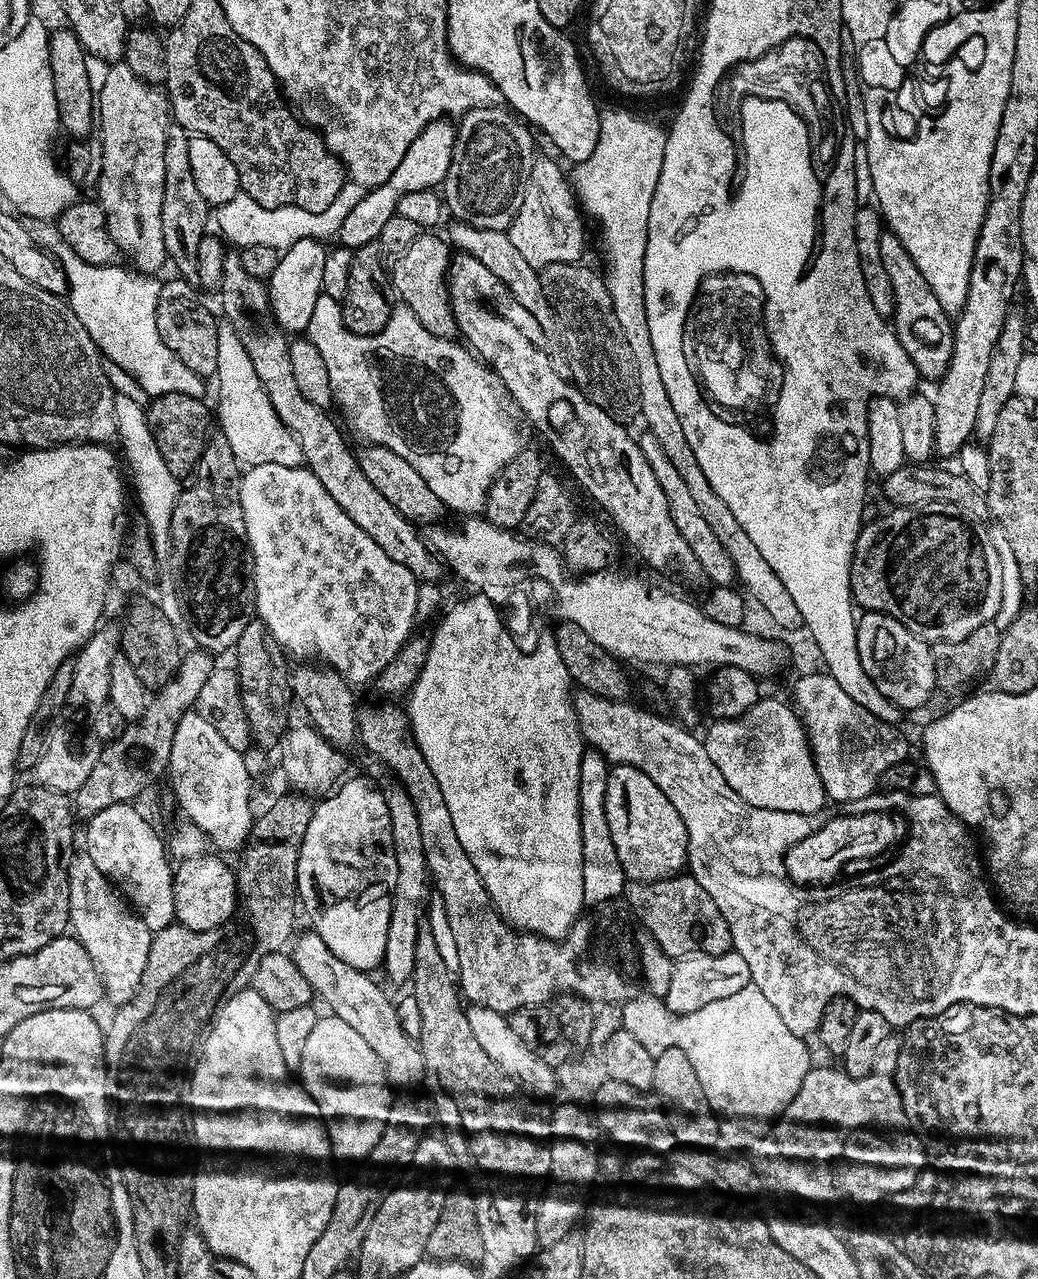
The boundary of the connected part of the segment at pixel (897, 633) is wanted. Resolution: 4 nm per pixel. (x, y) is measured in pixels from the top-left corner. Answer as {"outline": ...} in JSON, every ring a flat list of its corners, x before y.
{"outline":[[865,611,863,615,859,617,856,626,856,645,862,670,866,670,874,686,878,686,880,693,897,708,907,710,922,707,936,692,931,647,910,634,902,622,887,612]]}

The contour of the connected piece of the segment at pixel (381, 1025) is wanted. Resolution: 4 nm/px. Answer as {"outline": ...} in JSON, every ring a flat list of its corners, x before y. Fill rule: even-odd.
{"outline":[[319,931,304,932,299,936,300,933,290,948,292,961,298,966,298,970,302,970,306,982,310,982,313,993,319,999,320,996,324,999,324,1004,328,1007,325,1009,331,1015,342,1018,342,1022,347,1022,361,1038,366,1038,366,1046,370,1046,370,1050,378,1054,378,1062,389,1085,397,1089,408,1088,419,1080,423,1081,424,1055,419,1043,404,1032,393,997,388,997,371,980,373,977,369,973,354,966,346,966,346,962,342,962,342,958,338,958,326,946]]}

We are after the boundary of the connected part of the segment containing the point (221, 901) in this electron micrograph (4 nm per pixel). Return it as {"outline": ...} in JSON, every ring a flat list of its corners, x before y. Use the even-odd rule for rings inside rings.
{"outline":[[192,856,189,860,179,861,172,873,174,886,174,910,176,920,190,930,210,930,225,924,236,915,238,907,238,893,236,891,236,874,233,865,223,860,225,857]]}

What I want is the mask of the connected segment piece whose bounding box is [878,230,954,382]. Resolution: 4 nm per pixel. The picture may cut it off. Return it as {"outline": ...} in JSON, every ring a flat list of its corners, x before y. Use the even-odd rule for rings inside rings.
{"outline":[[887,230,878,241,878,254,882,254,882,267,886,269,886,278,890,278,890,286,894,294,894,310,890,323,896,333,898,342,906,354,910,354,910,362,914,362,917,377,924,376,931,382,938,382,946,374,952,357,953,321,945,310,940,296,930,290,926,277,914,266,914,258,906,251,906,246,898,242,898,238]]}

